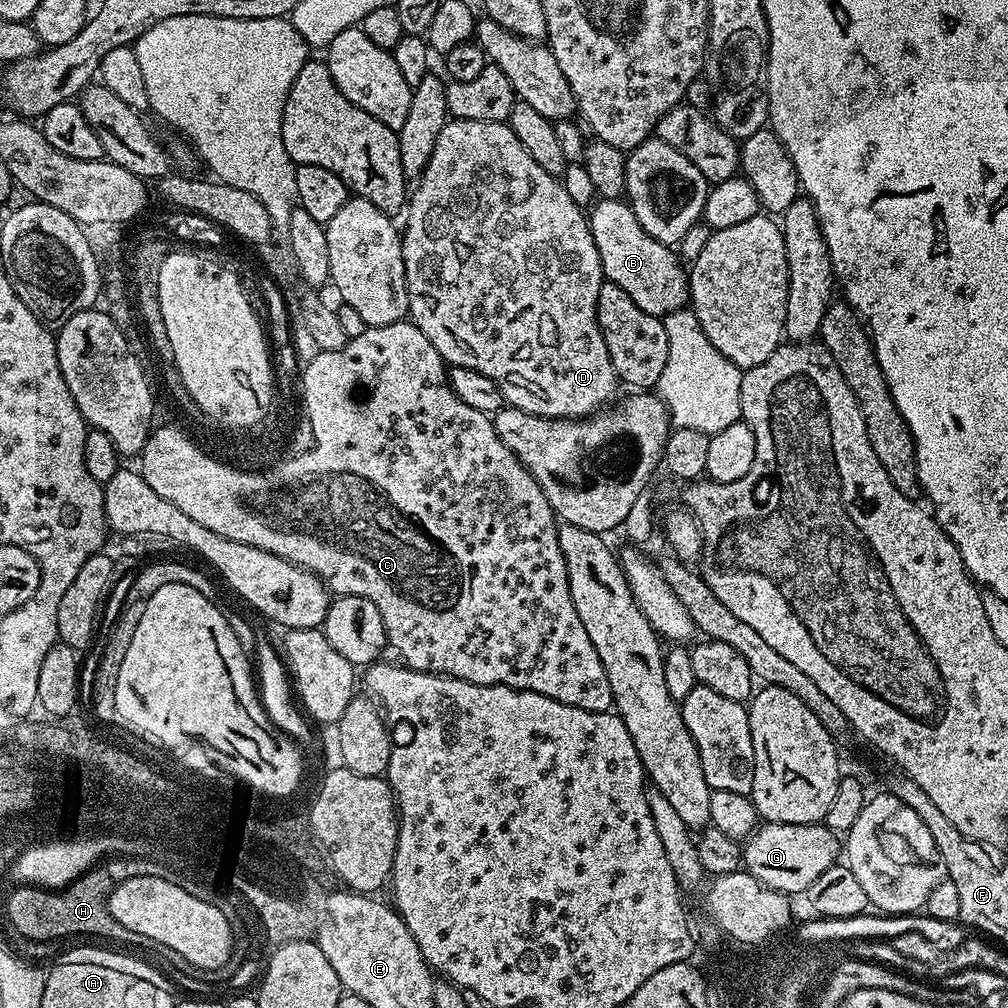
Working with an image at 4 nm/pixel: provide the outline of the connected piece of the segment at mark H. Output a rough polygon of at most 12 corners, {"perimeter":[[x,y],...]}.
{"perimeter":[[100,862],[68,887],[13,887],[8,920],[28,940],[123,937]]}

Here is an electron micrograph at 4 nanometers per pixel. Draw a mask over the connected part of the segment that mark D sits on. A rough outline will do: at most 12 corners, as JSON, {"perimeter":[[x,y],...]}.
{"perimeter":[[449,119],[406,200],[408,316],[511,407],[618,381],[585,209]]}

